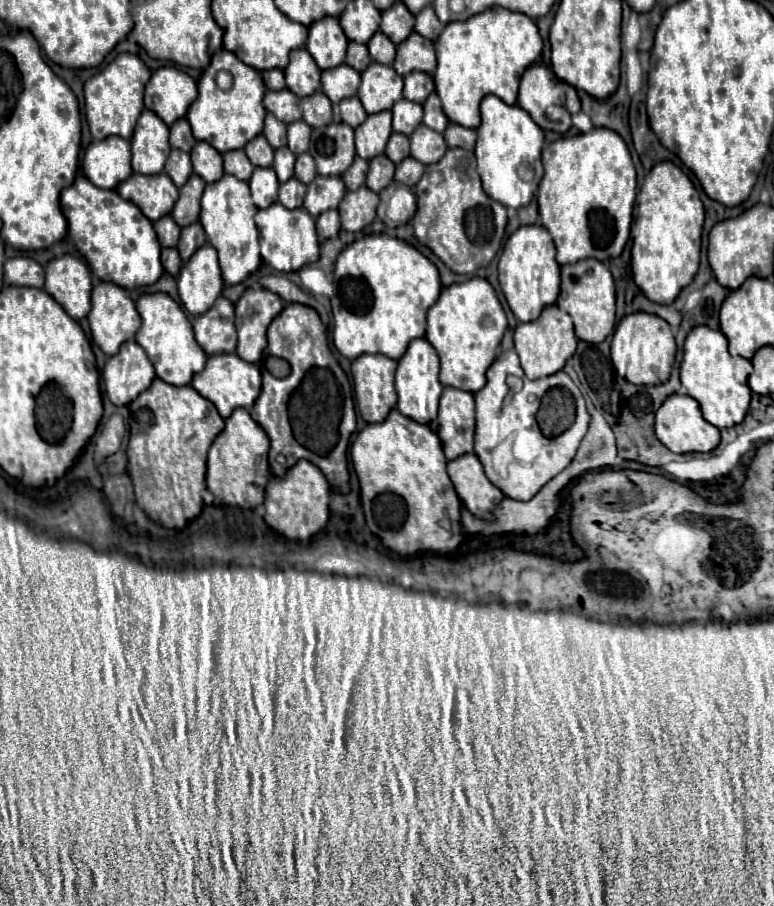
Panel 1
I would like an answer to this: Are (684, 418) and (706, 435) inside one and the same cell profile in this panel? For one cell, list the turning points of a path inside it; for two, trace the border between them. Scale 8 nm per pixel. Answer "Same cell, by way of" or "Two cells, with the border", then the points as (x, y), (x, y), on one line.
Same cell, by way of (705, 436)

